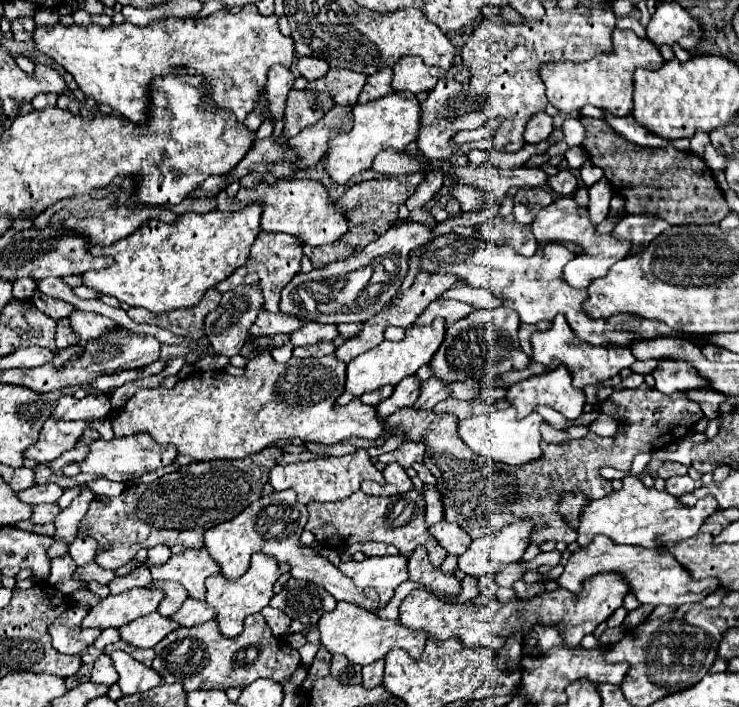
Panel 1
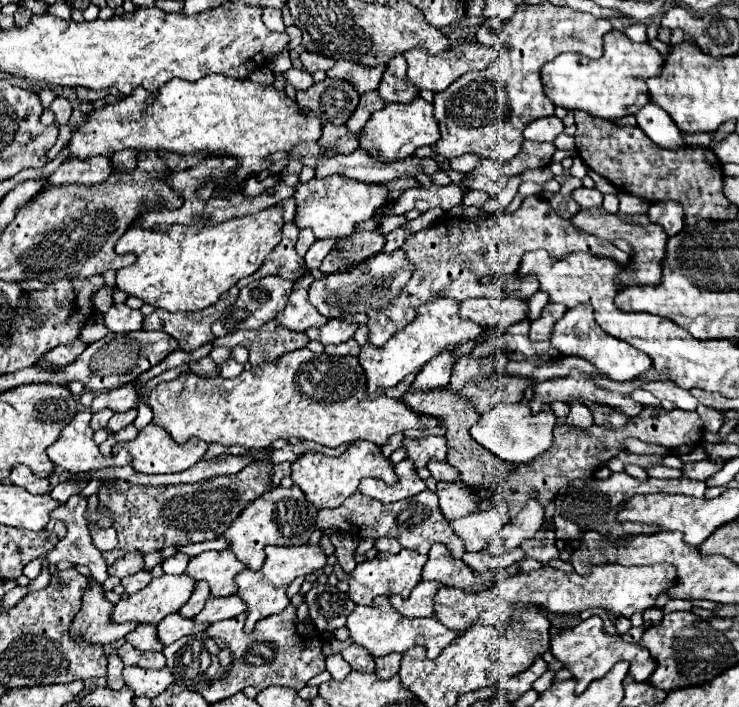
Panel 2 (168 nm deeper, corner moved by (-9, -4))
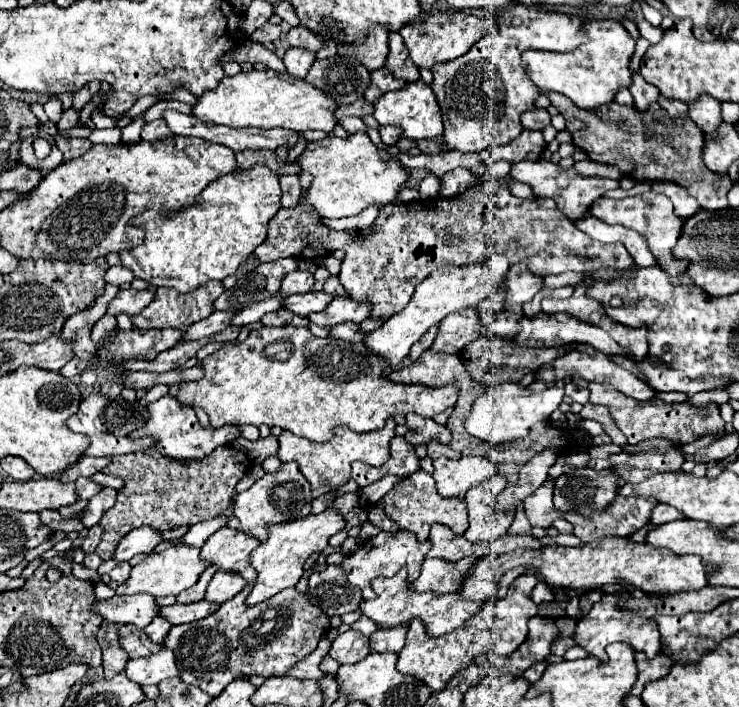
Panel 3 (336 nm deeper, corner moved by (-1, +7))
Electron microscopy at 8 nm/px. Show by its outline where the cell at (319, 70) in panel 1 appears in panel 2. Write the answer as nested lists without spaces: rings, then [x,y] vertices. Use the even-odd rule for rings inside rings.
[[[302,52],[300,60],[302,60],[306,72],[310,72],[310,74],[314,74],[316,70],[330,70],[334,66],[334,60],[320,56],[320,54],[312,54],[312,52]]]

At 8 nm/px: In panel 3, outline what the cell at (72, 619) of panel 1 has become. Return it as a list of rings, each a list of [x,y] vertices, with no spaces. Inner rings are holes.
[[[136,593],[136,595],[116,595],[106,601],[98,601],[92,607],[94,613],[102,615],[108,623],[114,625],[126,625],[132,623],[140,629],[148,627],[154,617],[160,617],[160,607],[156,605],[156,599],[148,593]]]

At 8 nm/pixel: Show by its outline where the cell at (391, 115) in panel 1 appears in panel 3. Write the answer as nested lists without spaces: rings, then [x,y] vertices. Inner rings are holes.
[[[422,79],[408,83],[400,91],[390,91],[384,97],[380,97],[378,103],[374,103],[374,117],[380,125],[400,125],[404,129],[402,137],[410,137],[414,141],[420,139],[436,139],[442,135],[444,125],[442,125],[442,113],[436,101],[436,95],[430,85],[426,85]]]

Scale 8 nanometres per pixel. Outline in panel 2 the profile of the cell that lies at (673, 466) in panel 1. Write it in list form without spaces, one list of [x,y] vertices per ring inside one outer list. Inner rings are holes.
[[[708,460],[686,462],[682,468],[682,474],[685,478],[691,480],[705,481],[708,476],[712,476],[720,468],[722,468],[722,464],[714,464],[714,462],[708,462]]]

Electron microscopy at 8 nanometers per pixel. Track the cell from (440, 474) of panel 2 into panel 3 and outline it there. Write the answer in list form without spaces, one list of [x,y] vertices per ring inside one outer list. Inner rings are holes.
[[[430,441],[430,443],[428,443],[428,457],[430,457],[430,459],[438,459],[438,457],[458,459],[460,453],[456,453],[456,451],[450,449],[448,445],[442,445],[440,441]]]

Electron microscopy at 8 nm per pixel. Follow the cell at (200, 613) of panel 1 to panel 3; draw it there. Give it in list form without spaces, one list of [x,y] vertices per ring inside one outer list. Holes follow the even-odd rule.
[[[216,573],[208,585],[206,601],[224,603],[232,599],[236,593],[240,593],[244,585],[246,585],[244,577],[236,577],[236,573]]]

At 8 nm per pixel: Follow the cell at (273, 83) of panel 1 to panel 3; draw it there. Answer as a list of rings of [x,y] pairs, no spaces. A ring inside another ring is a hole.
[[[296,47],[288,49],[282,57],[288,73],[294,75],[294,77],[306,77],[308,71],[310,71],[310,65],[314,63],[314,59],[316,59],[314,53],[308,53],[306,49],[296,49]]]

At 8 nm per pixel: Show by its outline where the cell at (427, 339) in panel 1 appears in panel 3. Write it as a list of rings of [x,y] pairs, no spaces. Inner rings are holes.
[[[490,255],[484,263],[474,263],[466,267],[444,267],[436,273],[430,273],[424,281],[416,285],[416,291],[410,299],[410,303],[392,319],[388,319],[380,329],[370,333],[364,343],[378,355],[386,357],[390,365],[398,365],[410,351],[410,347],[438,321],[442,321],[446,315],[466,309],[466,307],[478,307],[482,299],[486,299],[506,277],[510,269],[510,263],[504,255]]]

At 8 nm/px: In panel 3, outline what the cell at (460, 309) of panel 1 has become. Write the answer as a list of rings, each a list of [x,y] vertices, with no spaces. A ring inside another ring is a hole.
[[[516,263],[506,275],[506,287],[506,305],[528,303],[544,287],[544,275],[532,273],[526,263]]]

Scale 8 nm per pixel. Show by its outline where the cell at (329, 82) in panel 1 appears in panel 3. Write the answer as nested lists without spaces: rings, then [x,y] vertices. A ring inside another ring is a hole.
[[[374,25],[372,29],[368,29],[368,37],[364,43],[340,45],[338,53],[356,55],[370,71],[380,69],[384,67],[384,61],[388,57],[388,29],[384,29],[382,25]]]

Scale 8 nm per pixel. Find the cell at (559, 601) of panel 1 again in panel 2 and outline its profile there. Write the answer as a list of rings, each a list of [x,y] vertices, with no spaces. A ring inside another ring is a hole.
[[[606,564],[596,566],[594,574],[576,576],[564,574],[560,570],[536,570],[528,574],[510,576],[504,582],[480,590],[480,592],[464,592],[460,588],[446,588],[442,586],[434,598],[434,616],[446,628],[454,632],[466,632],[476,624],[488,624],[494,628],[502,628],[512,614],[512,604],[530,602],[530,604],[544,604],[548,610],[558,610],[564,614],[580,614],[590,608],[600,608],[604,612],[612,612],[616,616],[630,618],[634,612],[644,612],[654,606],[654,600],[664,588],[672,584],[672,566],[668,564],[654,564],[654,566],[620,566],[620,564]],[[486,616],[504,616],[504,618],[486,618]]]

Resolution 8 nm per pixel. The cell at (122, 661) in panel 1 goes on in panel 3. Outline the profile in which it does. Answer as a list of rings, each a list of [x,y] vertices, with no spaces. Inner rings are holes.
[[[162,647],[152,657],[130,659],[126,665],[126,675],[138,685],[158,685],[168,677],[178,677],[178,665],[172,649]]]

